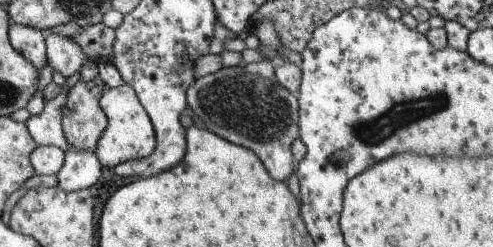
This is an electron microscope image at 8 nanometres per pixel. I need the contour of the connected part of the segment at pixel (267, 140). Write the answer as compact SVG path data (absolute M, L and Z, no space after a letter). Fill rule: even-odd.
M269 63L222 68L197 78L186 90L186 103L207 131L249 149L273 181L286 183L294 171L290 146L298 138L298 107L295 95L276 81Z

